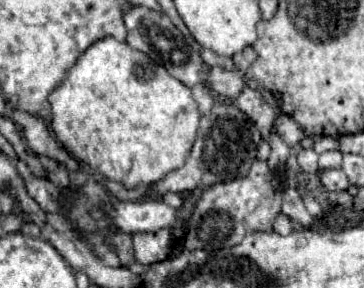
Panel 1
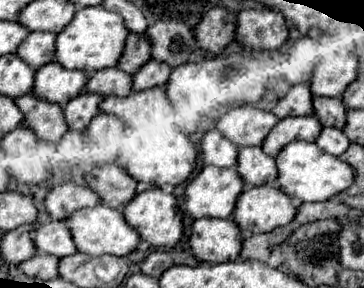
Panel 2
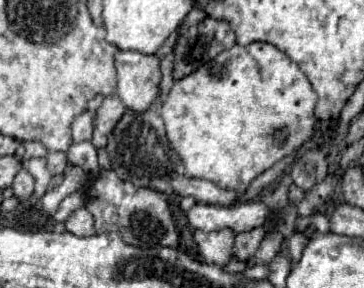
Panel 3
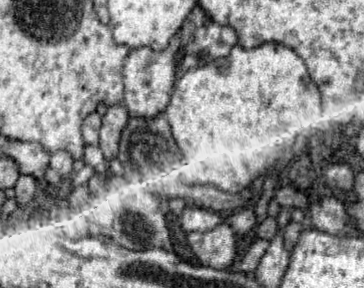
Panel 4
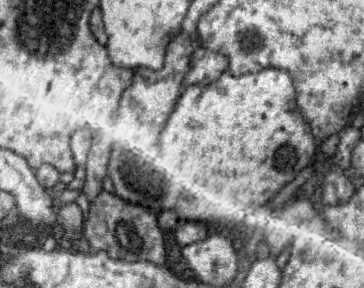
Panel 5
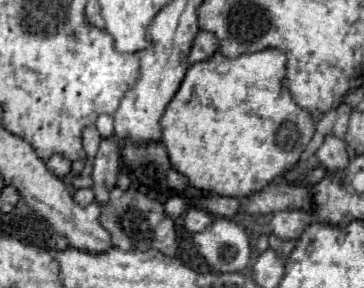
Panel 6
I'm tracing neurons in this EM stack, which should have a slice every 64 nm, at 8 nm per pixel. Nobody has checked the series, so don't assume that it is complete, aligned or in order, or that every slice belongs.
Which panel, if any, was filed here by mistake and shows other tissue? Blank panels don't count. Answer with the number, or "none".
2

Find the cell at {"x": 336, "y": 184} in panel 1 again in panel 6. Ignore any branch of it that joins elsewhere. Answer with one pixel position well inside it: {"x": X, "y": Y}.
{"x": 6, "y": 200}

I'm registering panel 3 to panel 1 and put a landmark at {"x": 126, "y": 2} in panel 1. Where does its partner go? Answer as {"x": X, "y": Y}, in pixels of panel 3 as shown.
{"x": 237, "y": 2}

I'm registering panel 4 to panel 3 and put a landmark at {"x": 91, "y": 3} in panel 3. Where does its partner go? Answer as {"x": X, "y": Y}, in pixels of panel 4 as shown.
{"x": 97, "y": 1}

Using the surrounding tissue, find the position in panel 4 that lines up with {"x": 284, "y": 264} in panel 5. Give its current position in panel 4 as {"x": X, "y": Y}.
{"x": 290, "y": 249}

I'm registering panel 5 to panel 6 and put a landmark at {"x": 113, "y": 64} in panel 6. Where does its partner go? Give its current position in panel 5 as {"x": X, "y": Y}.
{"x": 115, "y": 81}

